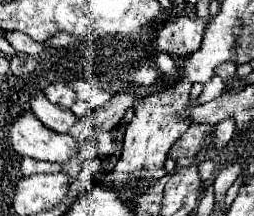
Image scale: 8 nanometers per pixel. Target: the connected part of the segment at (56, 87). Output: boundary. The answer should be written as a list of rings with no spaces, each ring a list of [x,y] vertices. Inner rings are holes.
[[[61,81],[51,83],[51,85],[45,89],[45,97],[47,97],[51,103],[61,105],[61,107],[71,107],[71,105],[77,101],[75,91],[73,91],[69,85],[61,83]]]

